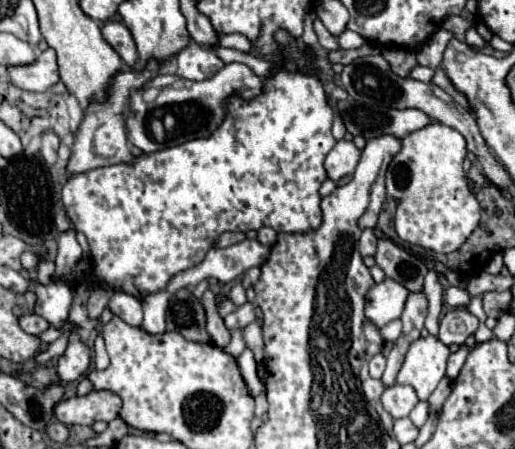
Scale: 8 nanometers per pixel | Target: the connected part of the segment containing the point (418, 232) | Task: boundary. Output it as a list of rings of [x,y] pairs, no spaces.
[[[443,123],[427,125],[403,139],[403,149],[393,157],[387,169],[387,193],[393,199],[397,199],[395,231],[403,241],[435,253],[453,253],[475,231],[481,219],[481,207],[475,195],[467,187],[467,179],[463,171],[465,157],[467,157],[467,145],[463,141],[463,135]]]

